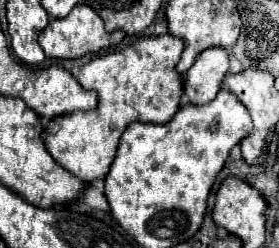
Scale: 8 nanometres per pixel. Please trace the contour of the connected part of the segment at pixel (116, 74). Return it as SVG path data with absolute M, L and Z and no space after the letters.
M173 35L141 37L137 43L121 51L95 57L81 67L77 81L83 87L97 91L99 105L95 111L87 111L83 115L63 115L47 123L43 141L51 157L85 183L103 179L109 173L119 139L127 125L133 121L167 123L177 113L183 95L183 77L175 67L183 49L183 39Z

